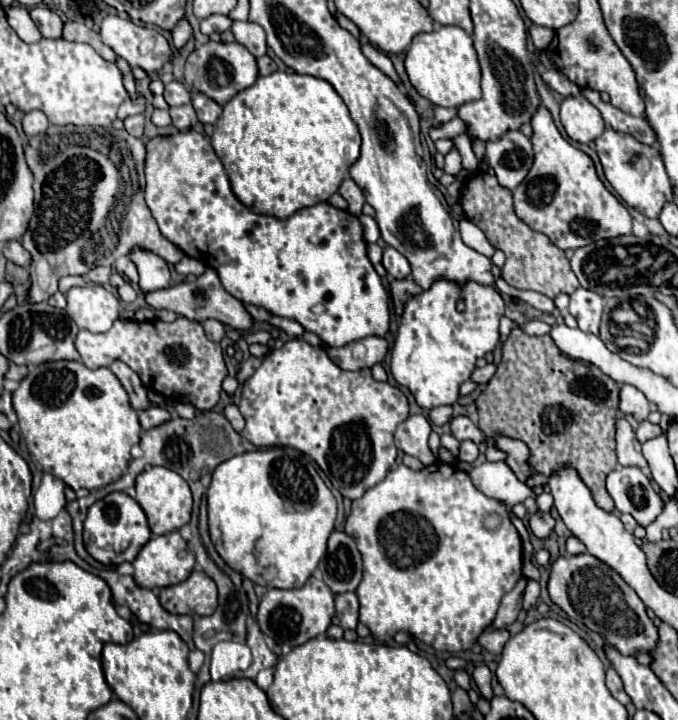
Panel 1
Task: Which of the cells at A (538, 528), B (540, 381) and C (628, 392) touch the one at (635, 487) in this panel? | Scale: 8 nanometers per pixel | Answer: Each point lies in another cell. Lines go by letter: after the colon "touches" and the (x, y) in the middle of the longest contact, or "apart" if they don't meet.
A: apart
B: touches (607, 489)
C: apart

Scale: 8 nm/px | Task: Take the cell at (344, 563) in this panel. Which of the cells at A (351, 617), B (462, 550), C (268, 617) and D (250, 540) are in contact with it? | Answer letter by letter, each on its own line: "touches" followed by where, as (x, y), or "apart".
A: touches (345, 592)
B: touches (359, 554)
C: touches (325, 583)
D: touches (326, 550)

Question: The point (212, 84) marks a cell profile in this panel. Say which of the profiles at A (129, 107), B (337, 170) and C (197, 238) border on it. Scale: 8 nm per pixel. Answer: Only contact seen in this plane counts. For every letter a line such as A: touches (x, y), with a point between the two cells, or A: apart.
A: apart
B: touches (241, 90)
C: apart

